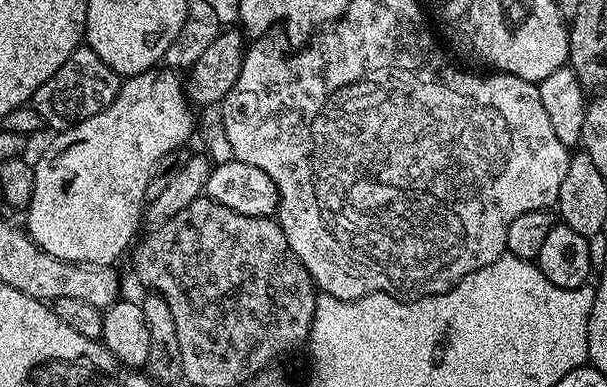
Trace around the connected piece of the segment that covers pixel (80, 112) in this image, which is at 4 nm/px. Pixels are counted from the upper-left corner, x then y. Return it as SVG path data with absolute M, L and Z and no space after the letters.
M82 44L70 52L70 60L66 60L66 64L62 64L62 68L58 68L58 72L54 72L54 76L34 92L30 104L45 127L53 126L56 132L67 130L110 105L114 96L118 96L121 81L121 75L114 73L88 45Z

